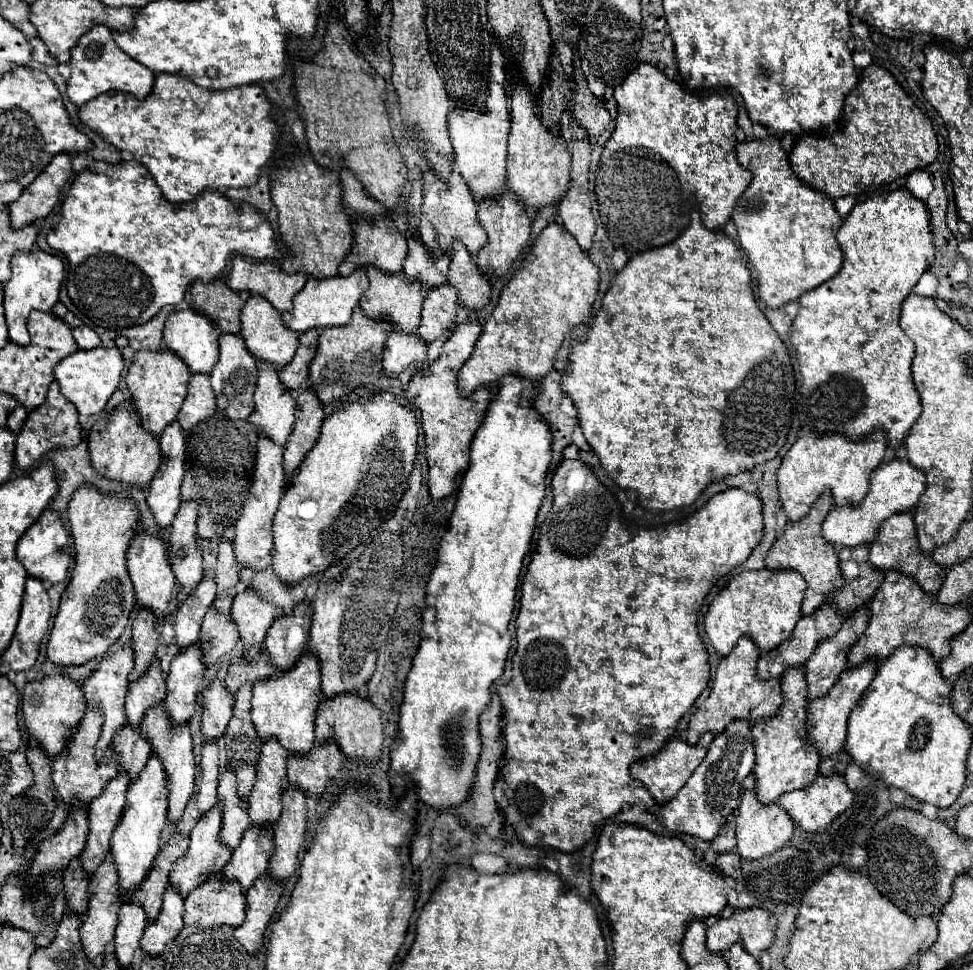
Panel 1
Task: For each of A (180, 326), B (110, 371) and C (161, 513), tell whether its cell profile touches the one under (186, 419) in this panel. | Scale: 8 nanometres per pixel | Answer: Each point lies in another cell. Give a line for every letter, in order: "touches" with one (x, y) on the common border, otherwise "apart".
A: touches (200, 373)
B: apart
C: touches (181, 426)

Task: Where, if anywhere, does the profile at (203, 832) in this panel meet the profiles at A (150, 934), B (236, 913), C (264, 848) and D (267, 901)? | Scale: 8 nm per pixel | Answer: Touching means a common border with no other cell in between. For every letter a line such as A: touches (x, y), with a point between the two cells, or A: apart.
A: touches (177, 890)
B: touches (201, 883)
C: touches (228, 862)
D: apart

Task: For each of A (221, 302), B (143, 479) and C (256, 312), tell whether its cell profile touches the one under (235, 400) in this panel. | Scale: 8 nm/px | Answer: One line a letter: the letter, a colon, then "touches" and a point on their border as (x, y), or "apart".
A: touches (231, 333)
B: apart
C: touches (247, 348)

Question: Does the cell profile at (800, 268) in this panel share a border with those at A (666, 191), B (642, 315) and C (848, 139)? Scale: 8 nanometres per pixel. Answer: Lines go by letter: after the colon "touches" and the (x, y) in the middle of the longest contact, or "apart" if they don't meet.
A: touches (749, 183)
B: touches (747, 268)
C: touches (806, 184)

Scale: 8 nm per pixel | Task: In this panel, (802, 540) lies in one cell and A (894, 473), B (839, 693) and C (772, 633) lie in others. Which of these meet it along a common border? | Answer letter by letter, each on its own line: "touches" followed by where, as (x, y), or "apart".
A: touches (821, 529)
B: apart
C: touches (800, 575)

